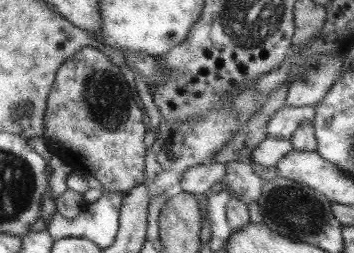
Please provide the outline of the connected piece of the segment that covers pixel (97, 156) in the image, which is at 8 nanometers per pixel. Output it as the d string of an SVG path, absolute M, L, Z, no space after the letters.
M84 46L62 62L45 104L43 138L50 139L51 153L66 161L66 151L72 151L78 169L89 173L109 192L124 195L143 183L147 149L142 143L142 111L136 107L118 67L99 50Z

